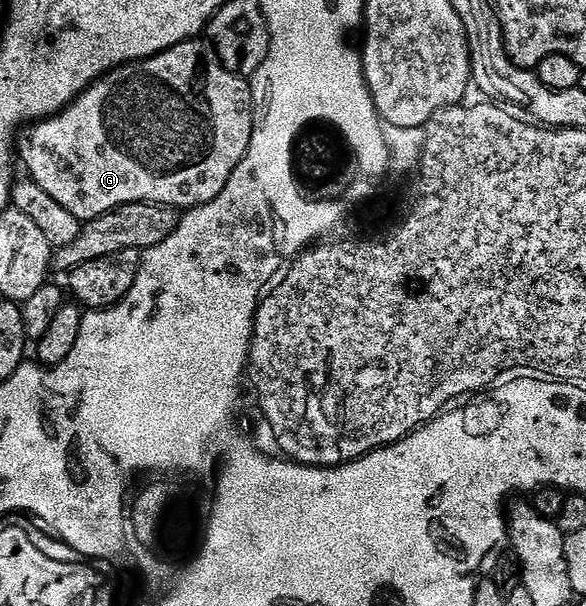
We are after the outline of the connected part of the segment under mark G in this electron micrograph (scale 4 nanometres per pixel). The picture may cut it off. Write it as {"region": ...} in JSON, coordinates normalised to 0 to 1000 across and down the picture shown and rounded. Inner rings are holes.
{"region":[[[346,66],[311,69],[282,86],[265,89],[258,96],[244,96],[237,102],[218,102],[213,109],[201,109],[177,122],[143,155],[137,155],[126,168],[87,195],[75,195],[51,210],[53,223],[48,228],[34,226],[29,234],[29,254],[46,272],[51,299],[61,300],[104,343],[125,350],[140,368],[155,366],[201,340],[227,337],[229,333],[273,333],[278,340],[300,343],[331,343],[357,337],[381,315],[384,304],[391,304],[391,290],[411,271],[418,251],[428,241],[428,219],[435,210],[435,183],[428,167],[428,137],[413,122],[399,122],[396,116],[381,111],[381,101],[367,86],[367,78]]]}

